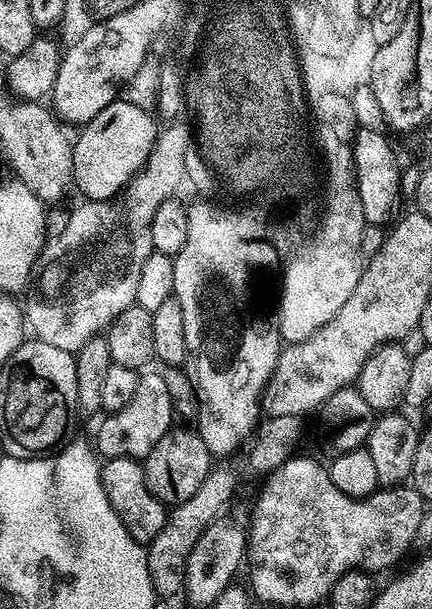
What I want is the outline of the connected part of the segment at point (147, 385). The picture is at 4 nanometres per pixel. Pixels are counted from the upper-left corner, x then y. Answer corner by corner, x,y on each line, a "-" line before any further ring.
150,372
139,373
136,393
132,395
132,401
124,404
124,408
120,408
115,414
106,414
101,419
103,422
98,426
98,446
96,445
96,450
103,459
136,458
144,460
148,456
148,452
152,452
152,448
156,448
156,440
160,440
160,436
164,436
172,428
173,422
170,421
175,421
176,415
174,413
174,401
168,392
165,373
146,373

